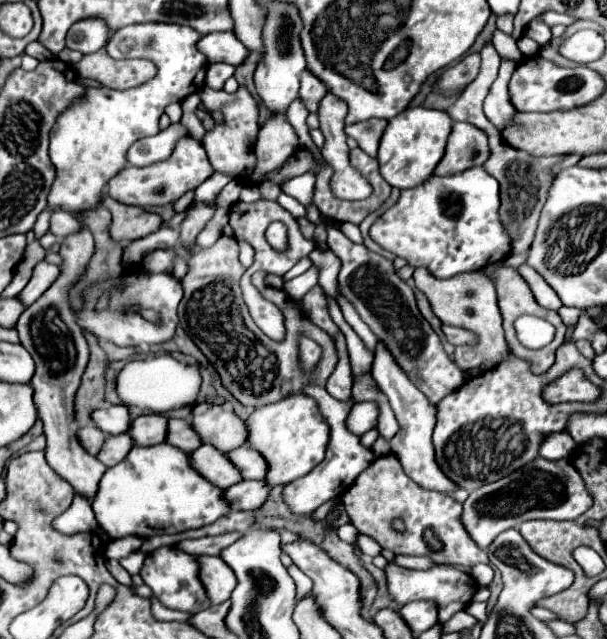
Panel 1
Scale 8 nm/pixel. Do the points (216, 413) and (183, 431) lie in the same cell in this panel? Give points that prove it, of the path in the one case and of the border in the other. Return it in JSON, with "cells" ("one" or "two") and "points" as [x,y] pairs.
{"cells":"two","points":[[189,420],[190,423],[193,425],[193,428],[199,433],[199,436],[201,437],[201,440],[204,443]]}

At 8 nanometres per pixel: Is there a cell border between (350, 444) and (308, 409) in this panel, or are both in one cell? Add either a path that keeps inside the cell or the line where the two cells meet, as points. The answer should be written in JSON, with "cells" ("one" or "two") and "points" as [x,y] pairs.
{"cells":"two","points":[[303,476],[306,476],[317,464],[320,464],[325,459],[327,444],[330,443],[330,425],[327,424],[315,397],[309,396],[302,390]]}

